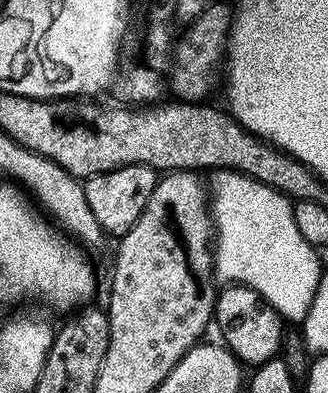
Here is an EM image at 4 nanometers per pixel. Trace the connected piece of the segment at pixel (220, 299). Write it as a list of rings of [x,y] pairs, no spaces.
[[[229,284],[219,290],[214,310],[214,325],[224,329],[223,344],[245,366],[255,367],[273,360],[281,352],[285,326],[274,307],[258,291],[245,285]]]

